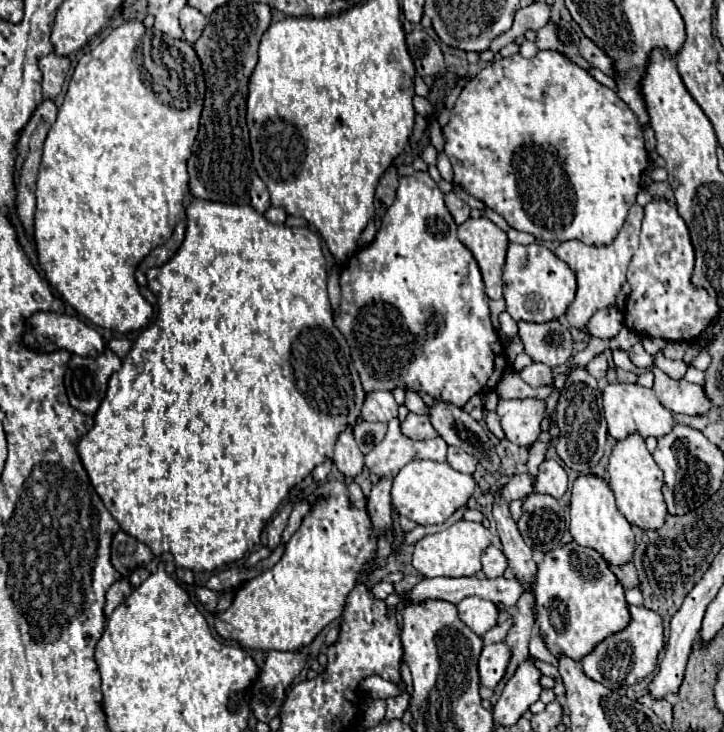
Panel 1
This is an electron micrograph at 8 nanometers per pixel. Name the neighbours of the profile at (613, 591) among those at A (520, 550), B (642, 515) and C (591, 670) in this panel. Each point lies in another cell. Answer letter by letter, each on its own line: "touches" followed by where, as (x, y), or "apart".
A: touches (535, 578)
B: apart
C: touches (609, 635)

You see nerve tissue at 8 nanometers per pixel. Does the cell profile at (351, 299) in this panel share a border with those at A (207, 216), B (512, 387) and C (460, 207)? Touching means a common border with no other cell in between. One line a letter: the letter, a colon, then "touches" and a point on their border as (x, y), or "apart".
A: touches (345, 340)
B: touches (501, 378)
C: touches (449, 211)

